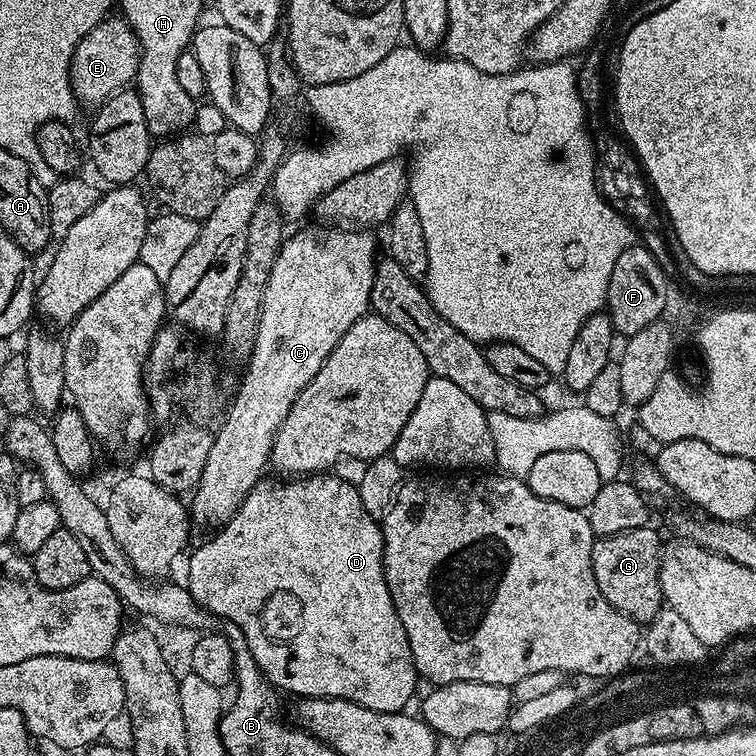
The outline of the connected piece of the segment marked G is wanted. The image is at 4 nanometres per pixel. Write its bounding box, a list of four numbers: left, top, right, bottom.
[592,526,664,622]

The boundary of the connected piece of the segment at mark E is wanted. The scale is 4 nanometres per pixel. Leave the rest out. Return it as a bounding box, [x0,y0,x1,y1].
[70,14,140,106]

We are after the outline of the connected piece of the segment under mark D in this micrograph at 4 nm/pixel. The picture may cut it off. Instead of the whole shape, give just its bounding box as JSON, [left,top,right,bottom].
[186,474,418,712]

